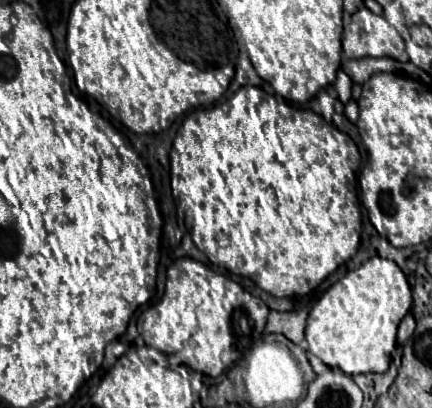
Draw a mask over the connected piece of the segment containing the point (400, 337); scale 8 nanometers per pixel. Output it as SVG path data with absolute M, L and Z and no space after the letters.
M409 312L399 324L397 332L397 342L398 344L404 343L406 340L410 339L416 328L416 320L413 317L413 313Z

